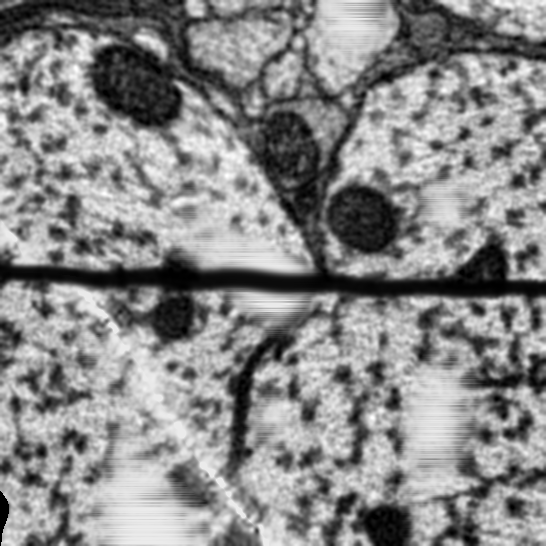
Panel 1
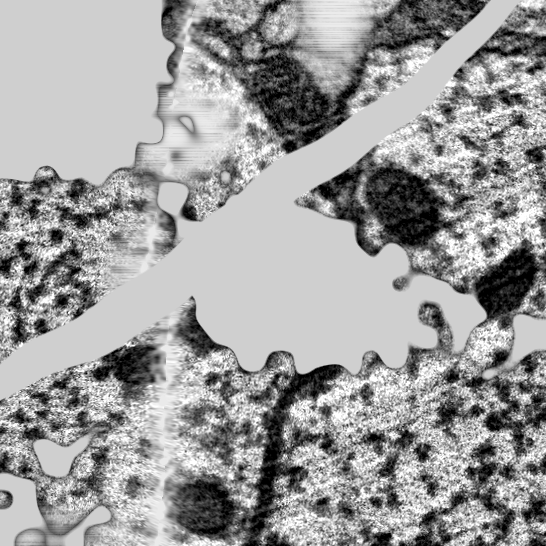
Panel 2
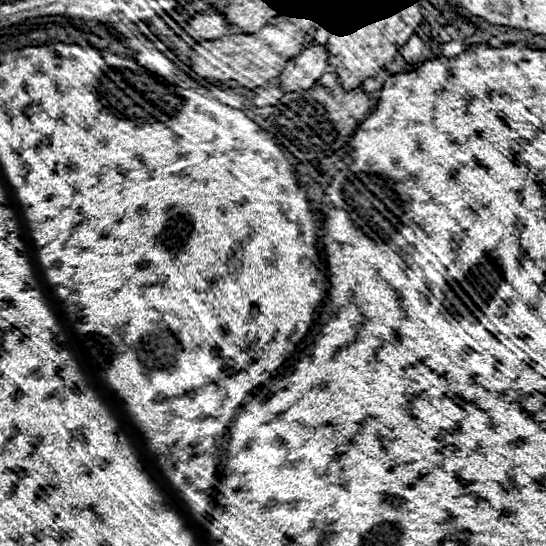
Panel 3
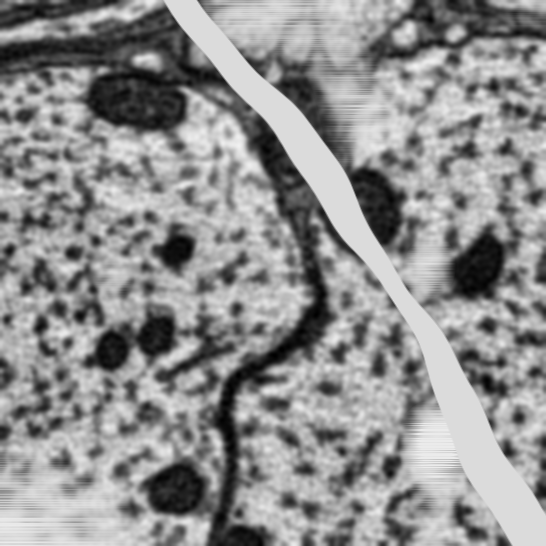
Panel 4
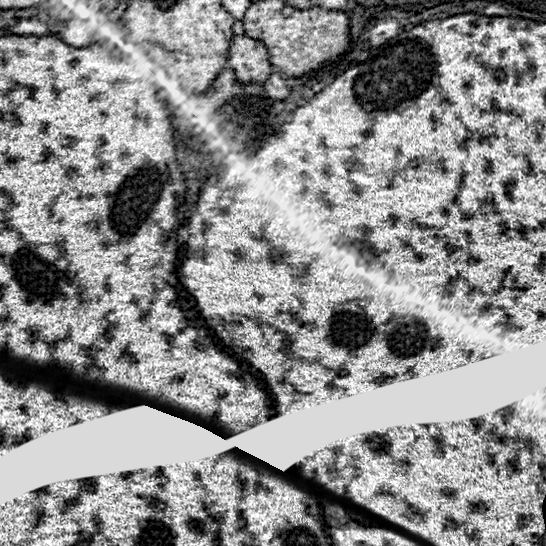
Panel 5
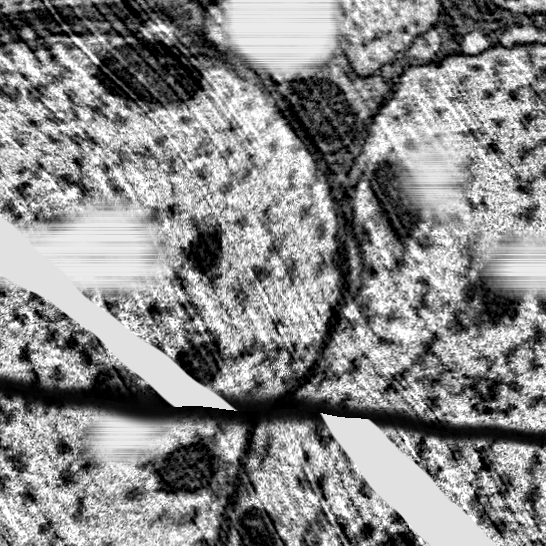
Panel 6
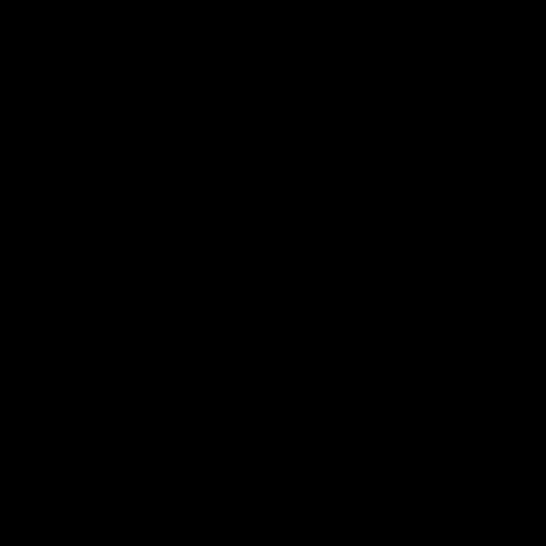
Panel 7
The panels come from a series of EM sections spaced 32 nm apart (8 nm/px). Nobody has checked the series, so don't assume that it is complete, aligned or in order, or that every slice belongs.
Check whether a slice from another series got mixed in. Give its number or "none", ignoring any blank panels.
none

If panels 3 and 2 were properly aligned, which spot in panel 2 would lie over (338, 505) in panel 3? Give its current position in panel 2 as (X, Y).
(389, 522)

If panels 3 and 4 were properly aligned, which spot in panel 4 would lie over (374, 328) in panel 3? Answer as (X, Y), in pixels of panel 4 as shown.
(373, 327)

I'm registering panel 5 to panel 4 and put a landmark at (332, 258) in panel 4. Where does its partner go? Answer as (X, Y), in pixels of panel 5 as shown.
(159, 230)

